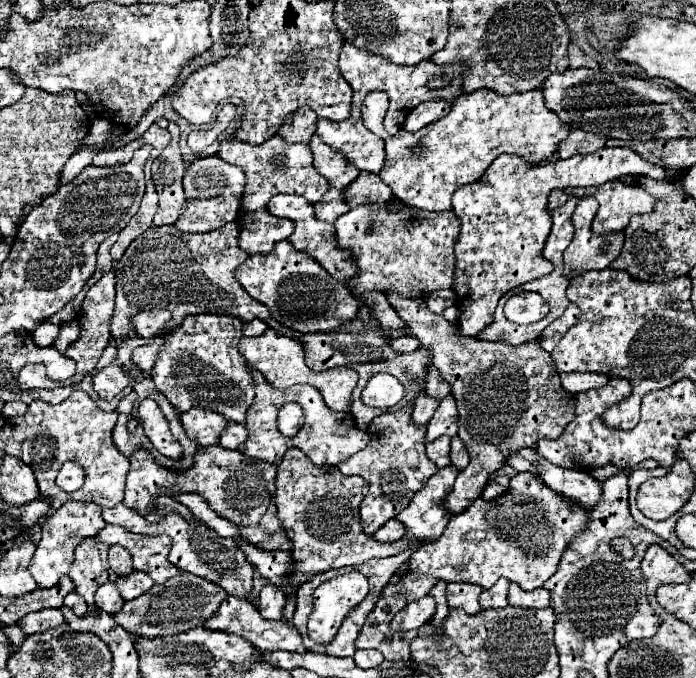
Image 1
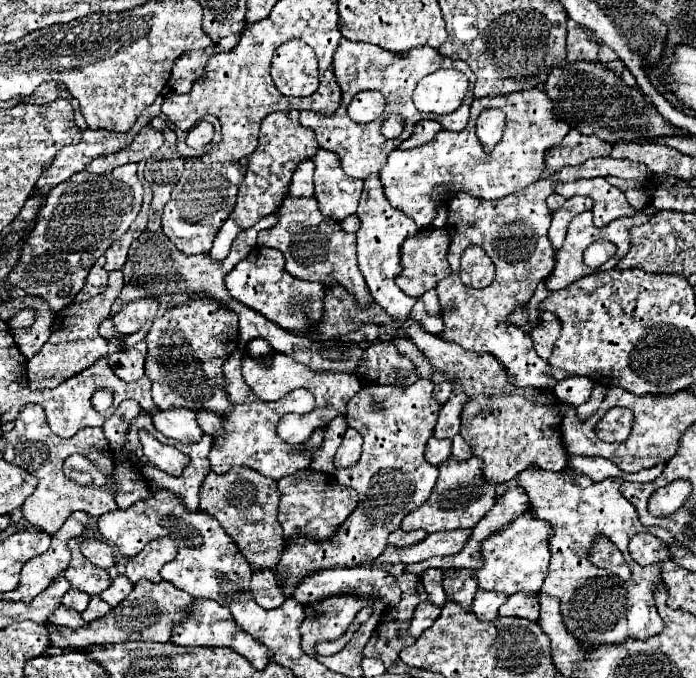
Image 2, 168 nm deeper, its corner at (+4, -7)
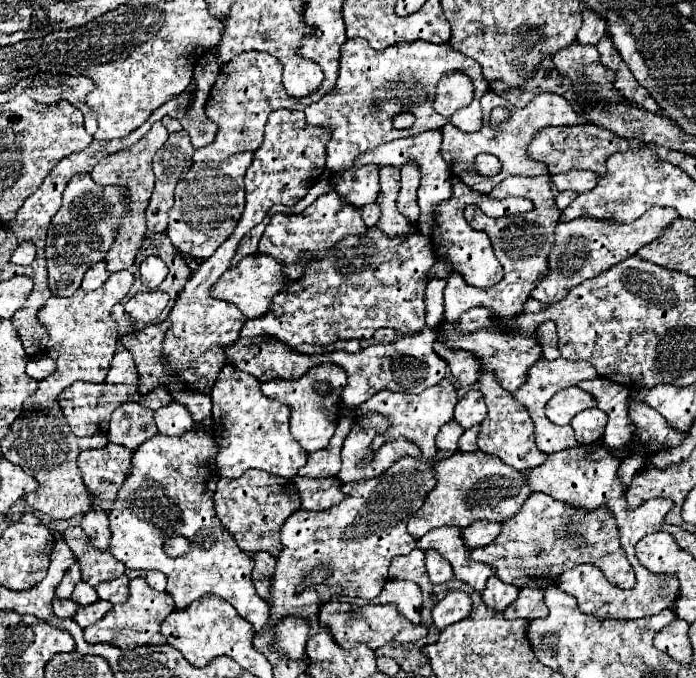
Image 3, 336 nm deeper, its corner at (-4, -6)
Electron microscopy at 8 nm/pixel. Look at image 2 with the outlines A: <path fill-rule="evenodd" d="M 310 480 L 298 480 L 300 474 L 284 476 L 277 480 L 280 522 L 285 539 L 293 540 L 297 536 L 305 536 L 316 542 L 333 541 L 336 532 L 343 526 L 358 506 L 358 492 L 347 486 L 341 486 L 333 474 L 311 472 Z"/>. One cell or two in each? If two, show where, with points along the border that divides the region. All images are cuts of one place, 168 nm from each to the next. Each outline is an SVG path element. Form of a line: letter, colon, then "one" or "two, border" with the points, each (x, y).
A: one

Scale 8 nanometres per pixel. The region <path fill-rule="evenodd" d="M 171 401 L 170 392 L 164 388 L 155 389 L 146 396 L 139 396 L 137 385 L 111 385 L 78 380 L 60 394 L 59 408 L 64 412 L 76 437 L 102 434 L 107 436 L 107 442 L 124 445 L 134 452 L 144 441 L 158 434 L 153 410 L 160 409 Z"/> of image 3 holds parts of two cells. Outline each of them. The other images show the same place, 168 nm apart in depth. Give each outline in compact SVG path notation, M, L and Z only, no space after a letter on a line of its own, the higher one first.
M78 380L60 394L59 408L64 412L67 423L76 437L82 438L100 434L107 436L111 415L120 405L135 402L145 405L148 409L157 410L171 401L170 392L164 388L155 389L146 396L139 396L137 385L111 385L105 382L88 383Z
M129 402L120 405L111 415L107 442L124 445L135 451L144 441L158 434L153 410L141 403Z

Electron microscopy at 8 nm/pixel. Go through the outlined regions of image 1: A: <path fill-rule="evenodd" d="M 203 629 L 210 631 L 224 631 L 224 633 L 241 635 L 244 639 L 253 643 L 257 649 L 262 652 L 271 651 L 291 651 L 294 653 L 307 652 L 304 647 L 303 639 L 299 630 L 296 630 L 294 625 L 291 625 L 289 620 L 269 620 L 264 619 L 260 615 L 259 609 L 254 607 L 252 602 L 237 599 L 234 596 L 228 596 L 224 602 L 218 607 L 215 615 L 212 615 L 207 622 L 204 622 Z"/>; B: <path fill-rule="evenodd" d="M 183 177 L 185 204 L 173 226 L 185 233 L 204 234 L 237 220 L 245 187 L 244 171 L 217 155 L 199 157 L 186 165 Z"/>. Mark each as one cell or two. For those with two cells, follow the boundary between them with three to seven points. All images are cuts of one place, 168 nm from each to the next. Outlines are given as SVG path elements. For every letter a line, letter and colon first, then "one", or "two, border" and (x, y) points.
A: one
B: one

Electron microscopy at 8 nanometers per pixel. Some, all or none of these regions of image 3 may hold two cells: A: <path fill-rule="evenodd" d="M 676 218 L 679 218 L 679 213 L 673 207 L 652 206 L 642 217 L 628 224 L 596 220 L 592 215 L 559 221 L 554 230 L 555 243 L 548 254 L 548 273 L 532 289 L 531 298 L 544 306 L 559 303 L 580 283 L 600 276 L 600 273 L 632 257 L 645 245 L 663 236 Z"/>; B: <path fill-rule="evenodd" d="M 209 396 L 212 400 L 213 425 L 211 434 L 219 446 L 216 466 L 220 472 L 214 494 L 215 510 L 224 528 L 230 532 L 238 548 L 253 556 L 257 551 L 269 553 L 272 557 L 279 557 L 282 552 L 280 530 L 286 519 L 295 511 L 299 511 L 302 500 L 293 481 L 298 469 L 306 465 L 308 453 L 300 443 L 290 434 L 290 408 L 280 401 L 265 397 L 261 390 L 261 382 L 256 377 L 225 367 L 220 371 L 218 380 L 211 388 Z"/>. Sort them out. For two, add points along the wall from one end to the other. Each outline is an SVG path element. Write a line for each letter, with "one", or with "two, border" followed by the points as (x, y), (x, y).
A: one
B: two, border (220, 476), (237, 478), (248, 469), (260, 469), (292, 479)

